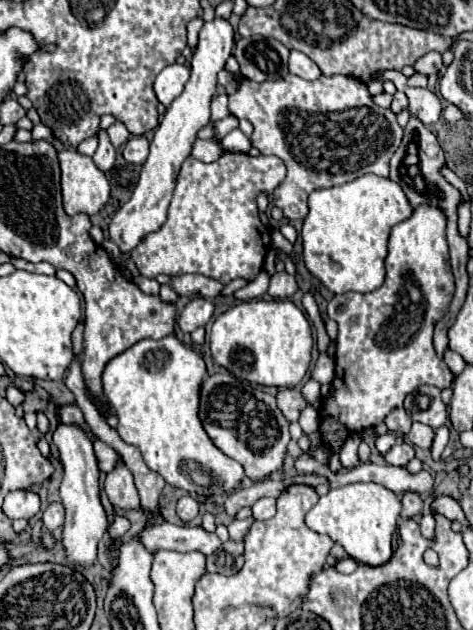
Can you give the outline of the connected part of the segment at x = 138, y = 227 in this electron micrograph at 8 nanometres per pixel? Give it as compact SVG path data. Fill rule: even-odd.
M213 19L211 23L203 25L199 33L199 45L191 61L191 79L185 91L171 103L171 107L167 107L155 131L155 137L151 141L151 153L147 161L143 163L141 177L133 191L133 197L115 213L109 225L111 241L121 251L131 251L147 233L157 231L165 223L167 207L169 207L171 193L177 181L177 173L181 169L181 163L189 157L197 131L209 125L209 103L217 87L217 73L225 67L225 61L231 55L231 49L233 49L233 27L229 25L229 21Z

